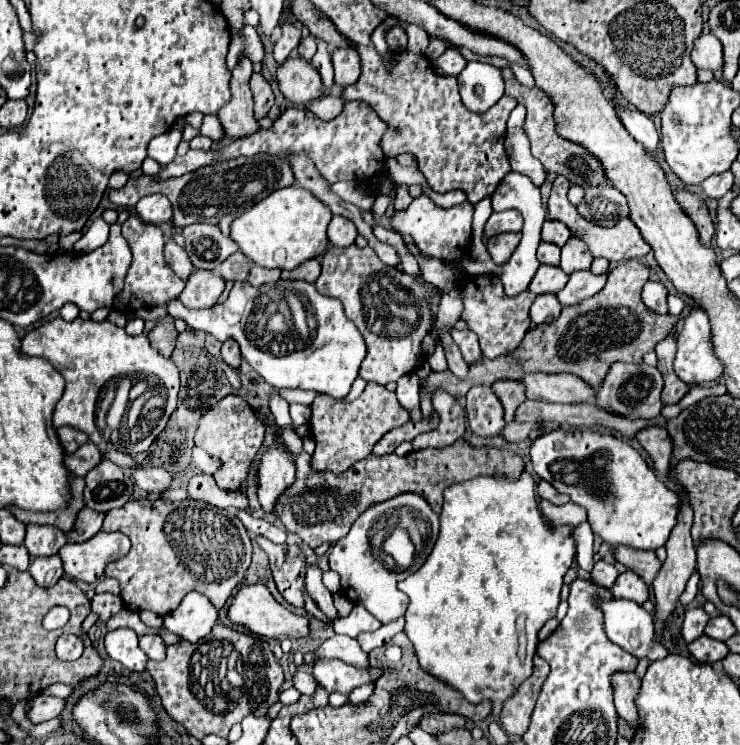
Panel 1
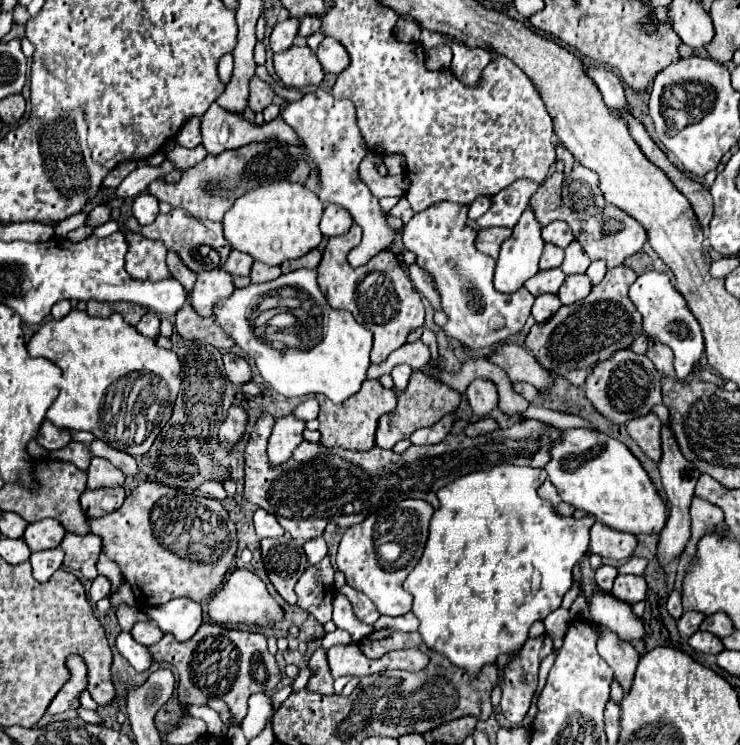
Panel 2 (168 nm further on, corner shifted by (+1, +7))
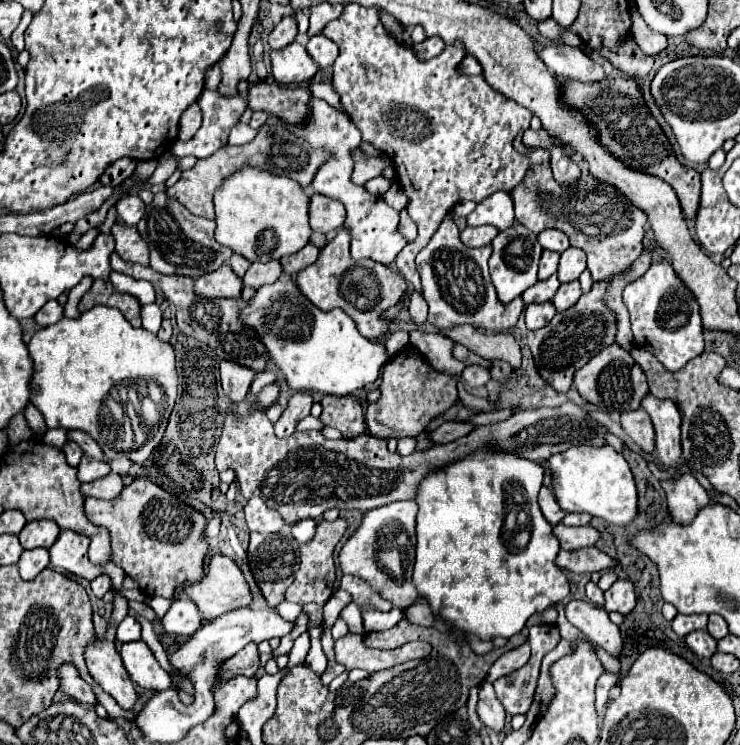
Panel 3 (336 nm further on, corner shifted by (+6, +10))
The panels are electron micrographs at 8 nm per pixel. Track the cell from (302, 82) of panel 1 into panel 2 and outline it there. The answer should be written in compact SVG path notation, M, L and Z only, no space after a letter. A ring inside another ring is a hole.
M295 44L289 50L275 54L275 72L287 88L319 86L323 80L319 60L305 44Z

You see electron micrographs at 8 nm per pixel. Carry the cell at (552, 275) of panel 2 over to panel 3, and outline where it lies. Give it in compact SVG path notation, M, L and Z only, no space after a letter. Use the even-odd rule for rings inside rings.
M554 275L554 277L548 277L548 279L538 281L538 283L534 283L532 287L528 287L528 289L522 293L522 299L524 299L526 303L550 301L550 299L554 297L554 293L556 293L558 287L560 287L560 281L558 281L558 277Z

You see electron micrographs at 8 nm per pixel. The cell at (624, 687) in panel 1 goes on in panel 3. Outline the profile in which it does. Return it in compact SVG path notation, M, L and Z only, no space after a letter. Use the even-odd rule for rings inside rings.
M570 601L566 605L566 619L578 627L594 645L610 653L612 657L620 657L624 643L618 625L608 619L608 613L588 601Z

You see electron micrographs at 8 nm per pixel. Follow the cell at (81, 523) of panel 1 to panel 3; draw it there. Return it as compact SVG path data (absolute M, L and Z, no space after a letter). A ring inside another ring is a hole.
M110 473L108 477L102 477L94 483L84 483L80 487L84 497L96 497L96 499L114 499L120 495L122 489L124 489L122 477L116 473Z

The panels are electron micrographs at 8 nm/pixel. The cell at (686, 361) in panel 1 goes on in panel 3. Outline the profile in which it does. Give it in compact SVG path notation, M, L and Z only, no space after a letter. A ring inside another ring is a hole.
M668 261L652 263L650 269L624 289L624 305L630 311L636 347L652 351L652 355L672 373L682 369L690 359L704 351L702 321L694 295L678 281Z

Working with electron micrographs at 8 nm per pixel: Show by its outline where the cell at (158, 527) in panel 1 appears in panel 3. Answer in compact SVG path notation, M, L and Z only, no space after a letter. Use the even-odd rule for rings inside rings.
M138 477L138 479L134 479L132 485L124 487L116 499L102 501L102 499L88 497L84 503L84 513L94 525L106 527L110 531L112 561L118 567L122 567L124 573L140 585L140 591L146 597L160 595L164 599L174 601L176 591L180 591L184 585L190 585L204 577L204 559L210 553L210 545L204 539L204 529L208 523L206 515L202 511L182 503L178 497L166 493L156 483L152 483L144 477Z

